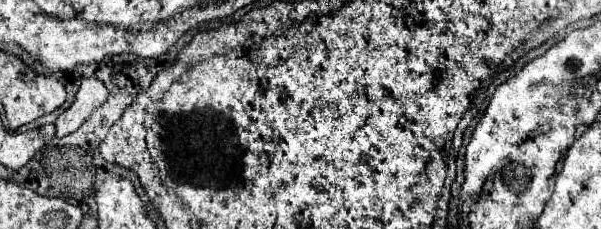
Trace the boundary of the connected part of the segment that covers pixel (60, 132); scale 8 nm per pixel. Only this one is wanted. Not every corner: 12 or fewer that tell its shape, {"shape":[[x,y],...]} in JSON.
{"shape":[[84,78],[74,104],[56,120],[56,136],[78,130],[108,100],[98,78]]}

